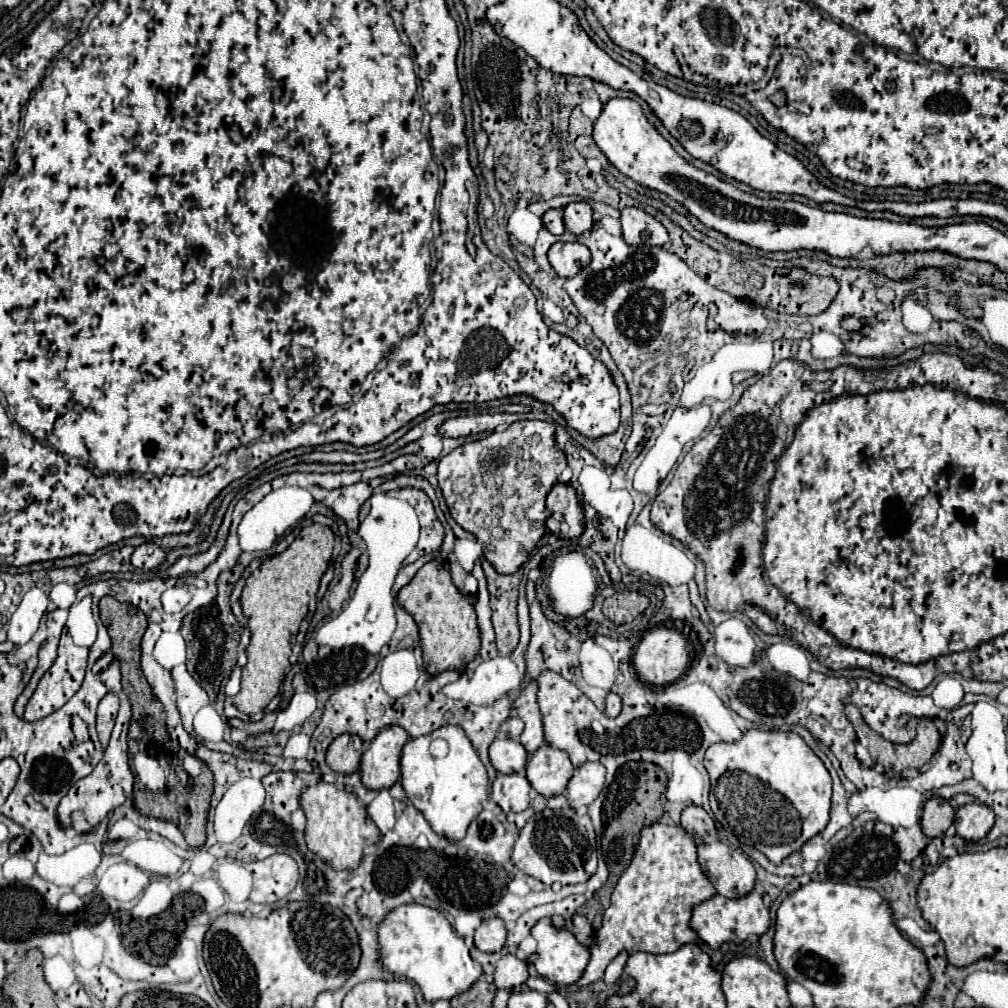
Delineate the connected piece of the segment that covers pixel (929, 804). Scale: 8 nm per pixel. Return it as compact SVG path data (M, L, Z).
M931 798L923 806L921 828L927 838L937 838L947 832L955 820L955 808L943 798Z

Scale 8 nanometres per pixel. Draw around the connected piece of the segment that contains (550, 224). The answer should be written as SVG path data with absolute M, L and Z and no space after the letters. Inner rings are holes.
M547 210L543 214L543 226L555 234L555 236L561 236L565 232L565 226L563 226L563 216L559 210Z

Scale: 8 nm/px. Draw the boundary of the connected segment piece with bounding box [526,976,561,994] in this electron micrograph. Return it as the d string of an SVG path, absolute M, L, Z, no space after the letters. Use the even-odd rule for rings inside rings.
M530 976L526 981L526 985L532 990L537 990L544 994L549 994L553 992L553 990L559 990L559 988L561 988L561 986L555 986L555 984L551 984L551 982L544 980L539 976Z

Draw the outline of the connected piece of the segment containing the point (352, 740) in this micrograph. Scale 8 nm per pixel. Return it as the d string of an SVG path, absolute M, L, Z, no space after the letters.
M341 734L337 736L327 750L327 764L339 774L353 774L359 770L363 752L363 742L359 736Z

